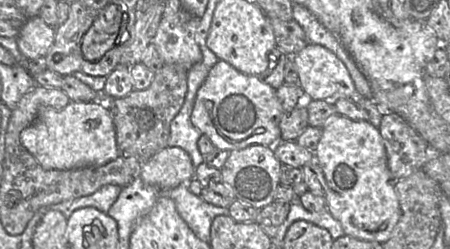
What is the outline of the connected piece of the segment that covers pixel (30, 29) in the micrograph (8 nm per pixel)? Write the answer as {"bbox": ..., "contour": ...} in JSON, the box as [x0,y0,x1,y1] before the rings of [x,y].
{"bbox":[16,16,55,60],"contour":[[[39,16],[30,18],[21,27],[16,37],[19,51],[27,60],[45,57],[54,42],[55,28],[47,25]]]}

